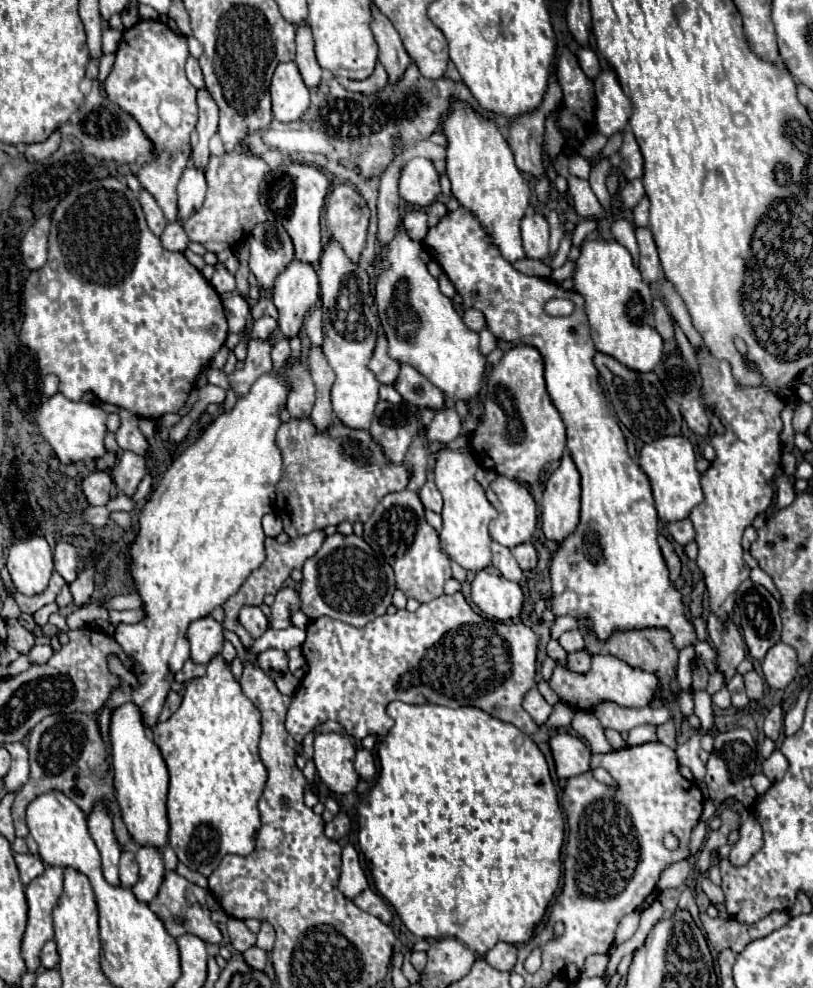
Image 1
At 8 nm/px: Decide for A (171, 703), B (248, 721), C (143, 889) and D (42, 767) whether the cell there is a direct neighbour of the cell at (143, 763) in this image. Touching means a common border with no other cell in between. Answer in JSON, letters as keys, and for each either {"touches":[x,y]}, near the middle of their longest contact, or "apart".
{"A":"apart","B":{"touches":[168,782]},"C":{"touches":[149,846]},"D":{"touches":[115,798]}}

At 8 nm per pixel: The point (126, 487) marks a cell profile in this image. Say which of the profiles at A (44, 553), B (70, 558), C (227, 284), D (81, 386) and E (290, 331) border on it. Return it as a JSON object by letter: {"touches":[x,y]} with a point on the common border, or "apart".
{"A":"apart","B":"apart","C":"apart","D":"apart","E":"apart"}

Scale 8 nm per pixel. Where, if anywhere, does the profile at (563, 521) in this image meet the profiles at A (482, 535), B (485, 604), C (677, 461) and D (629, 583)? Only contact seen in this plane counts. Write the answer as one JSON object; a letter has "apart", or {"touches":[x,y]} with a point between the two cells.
{"A":"apart","B":"apart","C":"apart","D":{"touches":[580,495]}}

